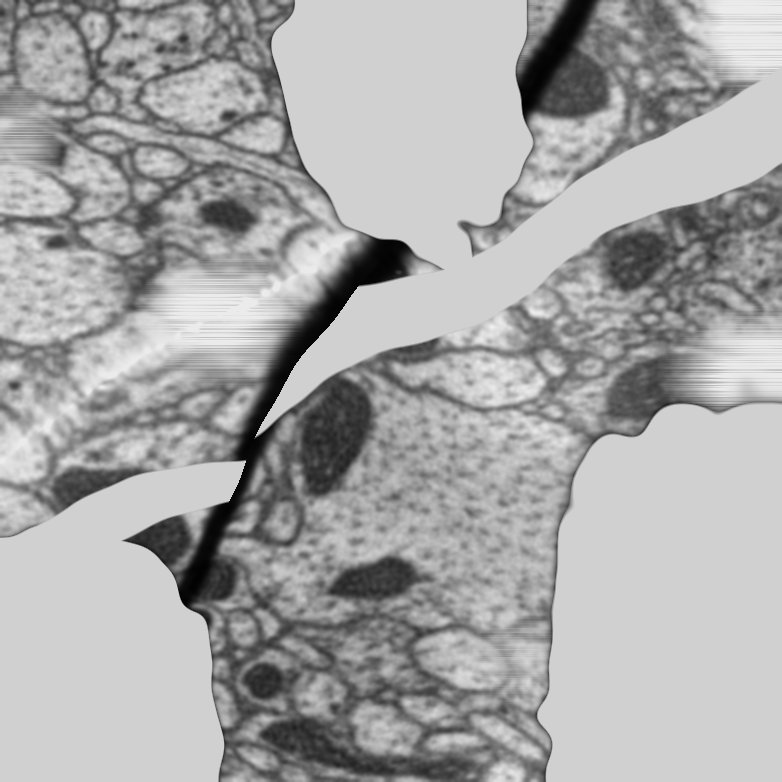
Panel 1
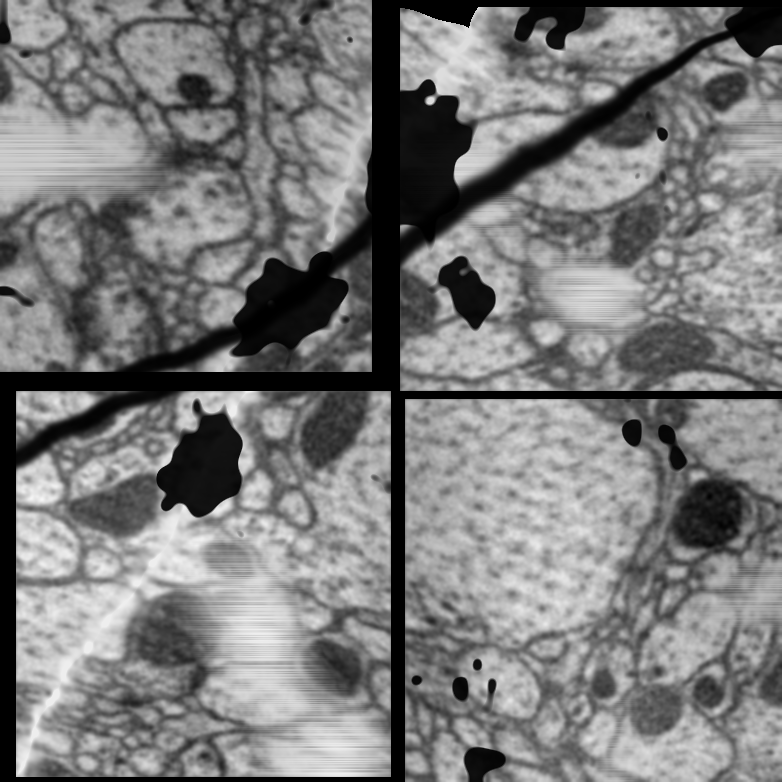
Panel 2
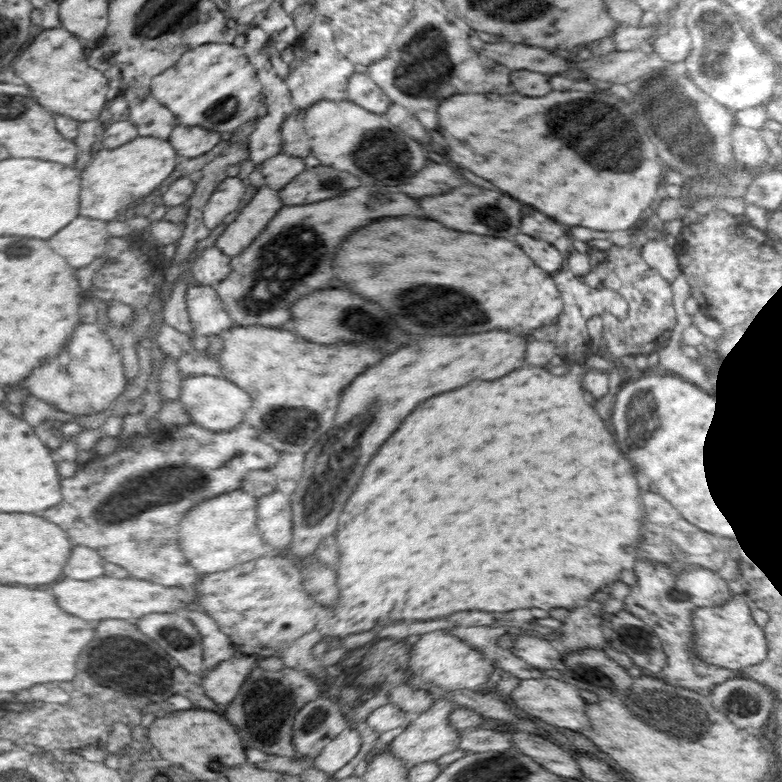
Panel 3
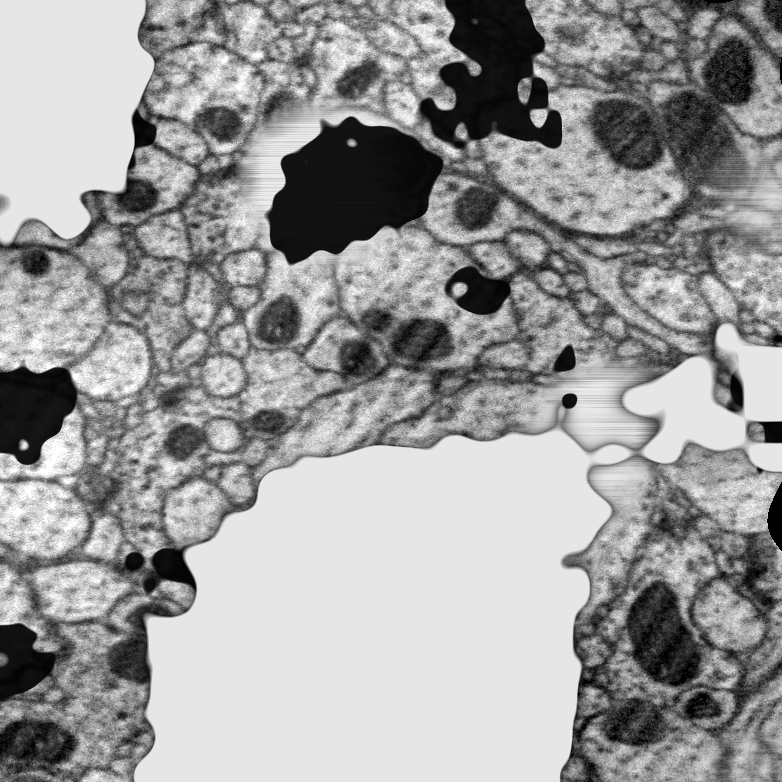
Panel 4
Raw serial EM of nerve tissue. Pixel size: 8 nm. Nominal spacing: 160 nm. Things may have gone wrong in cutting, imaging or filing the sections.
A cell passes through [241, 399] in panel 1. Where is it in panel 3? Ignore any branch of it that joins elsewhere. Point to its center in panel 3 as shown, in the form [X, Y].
[213, 402]

